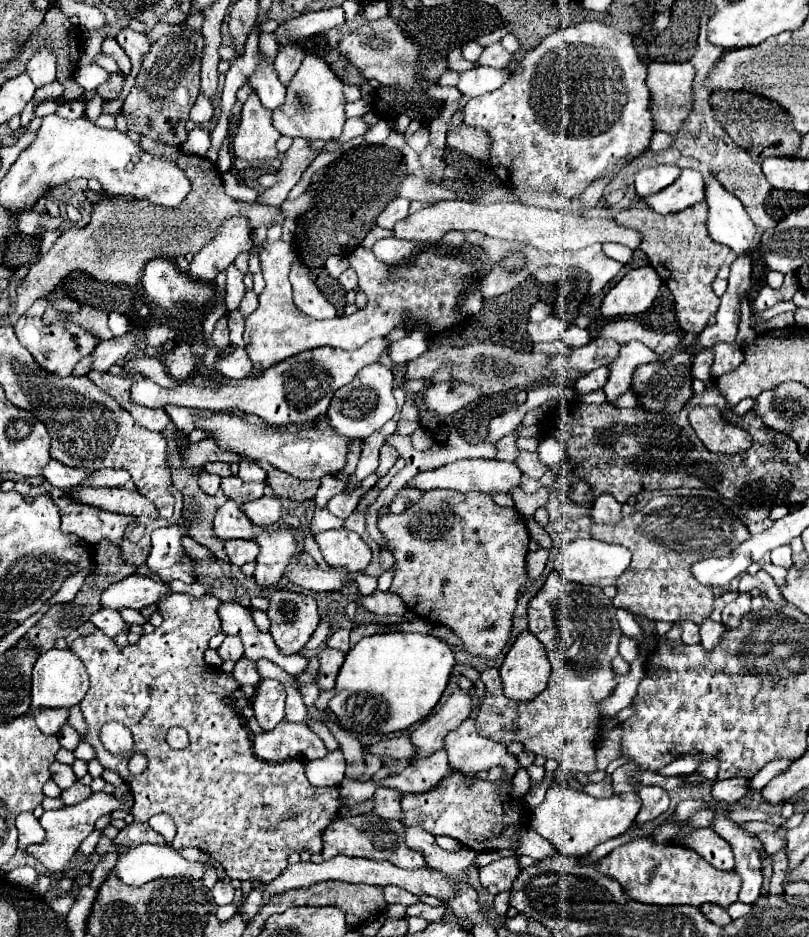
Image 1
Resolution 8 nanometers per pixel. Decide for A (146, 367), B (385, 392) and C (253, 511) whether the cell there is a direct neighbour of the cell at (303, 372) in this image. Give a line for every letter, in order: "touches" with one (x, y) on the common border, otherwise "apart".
A: touches (160, 385)
B: touches (348, 383)
C: apart

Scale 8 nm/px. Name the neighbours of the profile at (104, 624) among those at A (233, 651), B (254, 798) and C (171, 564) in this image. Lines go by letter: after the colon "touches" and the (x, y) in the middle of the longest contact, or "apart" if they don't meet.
A: apart
B: touches (105, 634)
C: apart

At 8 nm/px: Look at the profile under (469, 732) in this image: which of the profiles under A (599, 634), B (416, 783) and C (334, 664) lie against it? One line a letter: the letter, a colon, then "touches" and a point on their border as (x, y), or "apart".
A: touches (485, 736)
B: touches (446, 758)
C: apart

